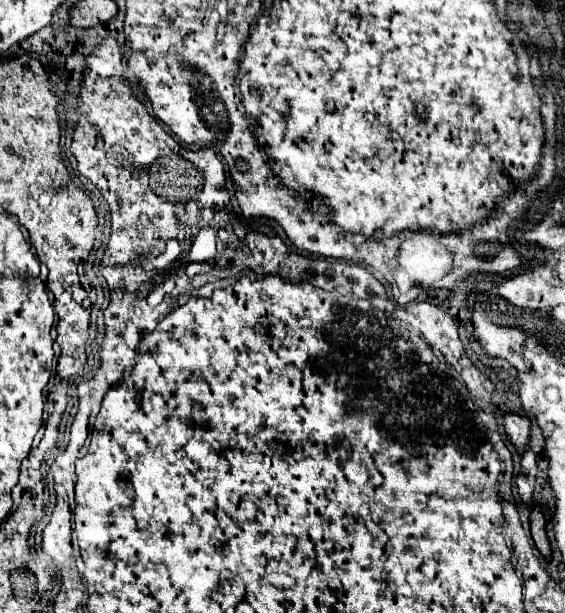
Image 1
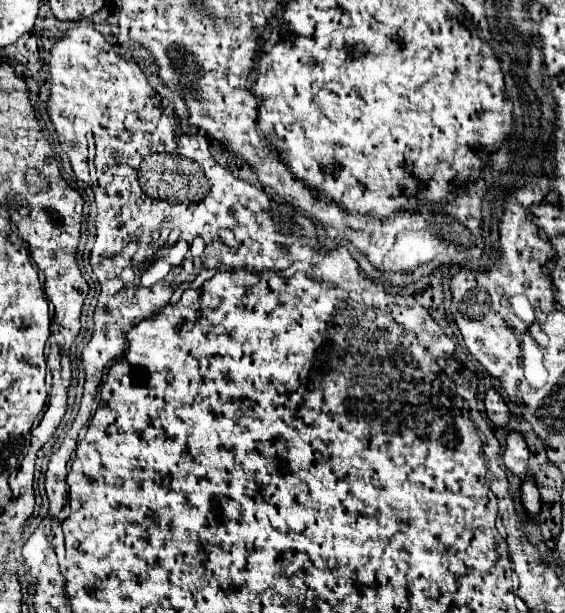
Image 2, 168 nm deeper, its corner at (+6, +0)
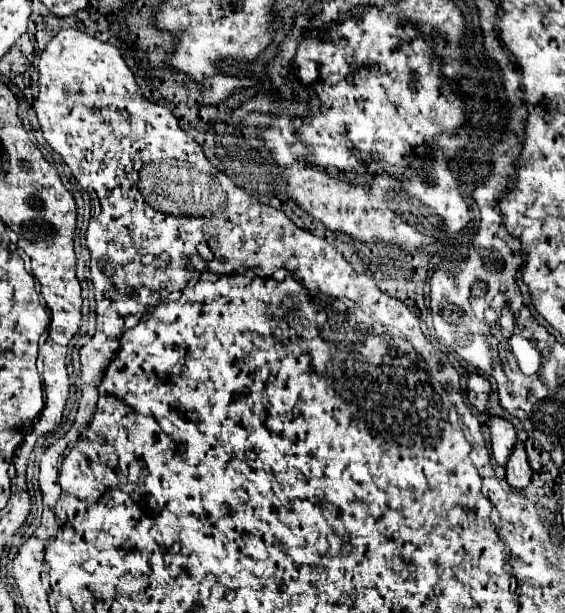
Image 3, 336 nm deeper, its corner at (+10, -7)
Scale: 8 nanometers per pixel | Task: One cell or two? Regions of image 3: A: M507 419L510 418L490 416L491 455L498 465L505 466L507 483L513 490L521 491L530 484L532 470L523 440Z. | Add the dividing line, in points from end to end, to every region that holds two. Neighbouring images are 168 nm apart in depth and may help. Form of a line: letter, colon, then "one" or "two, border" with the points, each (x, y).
A: two, border (520, 437), (512, 445), (505, 465)

